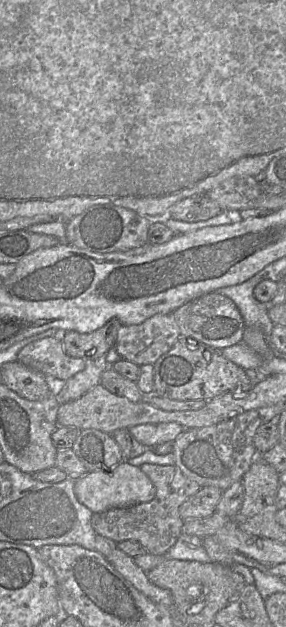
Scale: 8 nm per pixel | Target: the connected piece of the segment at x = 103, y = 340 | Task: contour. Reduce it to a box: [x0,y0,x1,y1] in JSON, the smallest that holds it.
[62,318,122,362]

